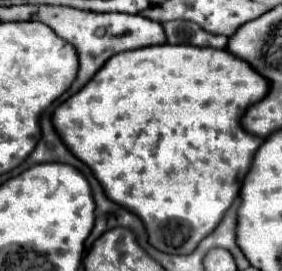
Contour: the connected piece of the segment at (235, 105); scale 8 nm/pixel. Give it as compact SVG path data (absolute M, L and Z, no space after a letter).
M152 45L110 57L78 93L56 107L52 125L68 151L92 169L106 197L142 219L152 247L184 255L216 229L224 211L238 197L242 179L262 143L242 127L238 137L238 125L242 113L266 95L266 83L246 61L224 49Z

